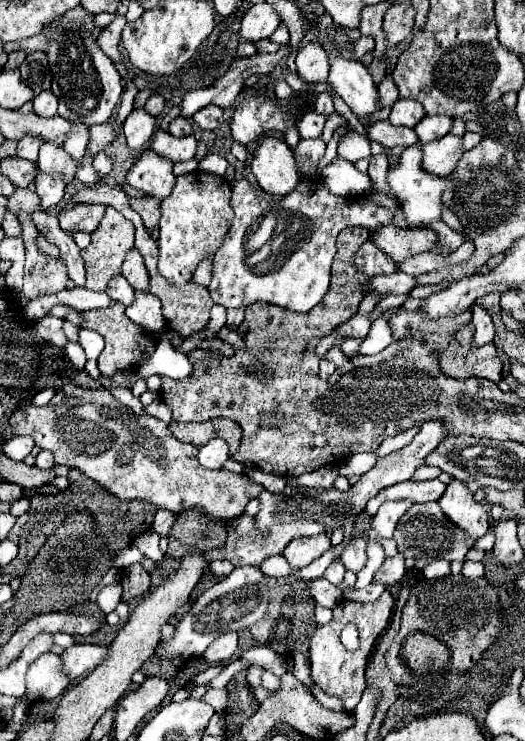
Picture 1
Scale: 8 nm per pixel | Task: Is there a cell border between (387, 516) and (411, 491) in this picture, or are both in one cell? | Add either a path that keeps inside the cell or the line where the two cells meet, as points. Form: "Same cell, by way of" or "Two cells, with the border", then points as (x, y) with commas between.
Two cells, with the border (373, 517), (385, 502), (406, 500), (407, 502), (412, 503)

